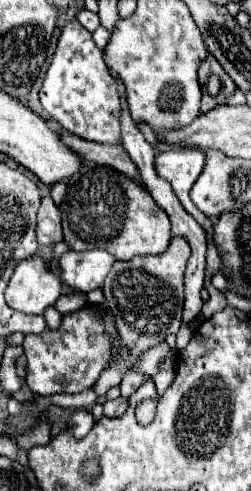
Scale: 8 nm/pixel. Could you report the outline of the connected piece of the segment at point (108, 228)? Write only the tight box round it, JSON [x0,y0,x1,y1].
[60,163,170,259]

